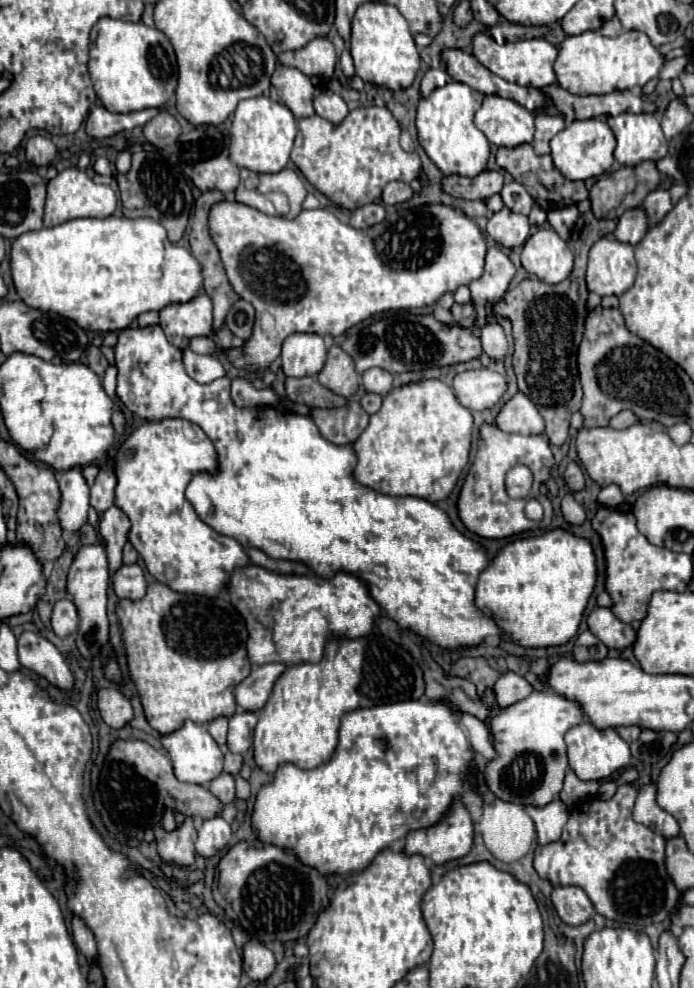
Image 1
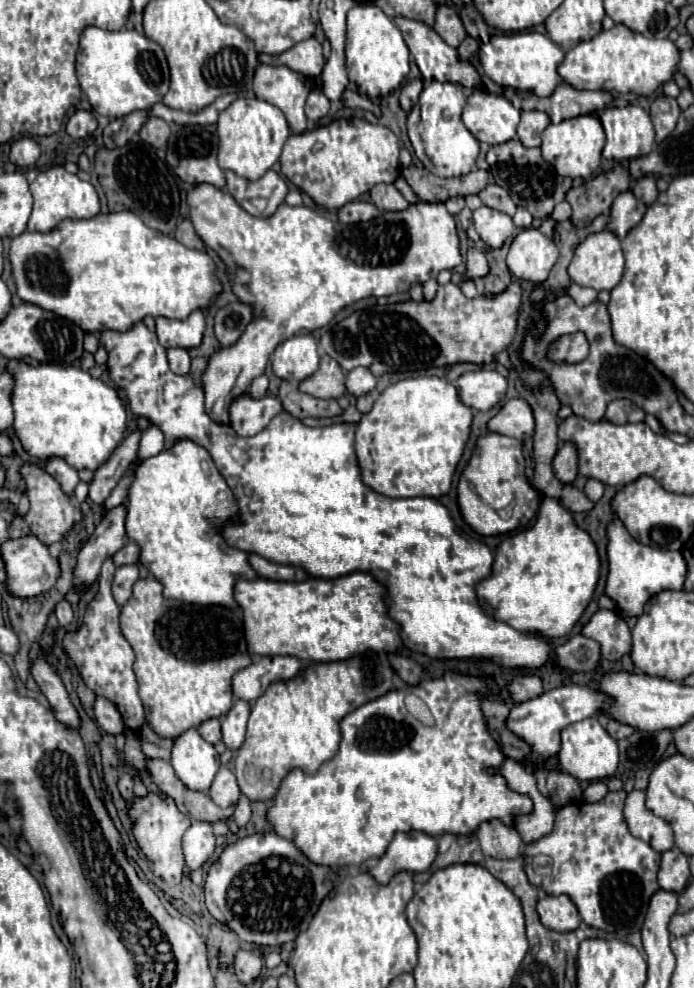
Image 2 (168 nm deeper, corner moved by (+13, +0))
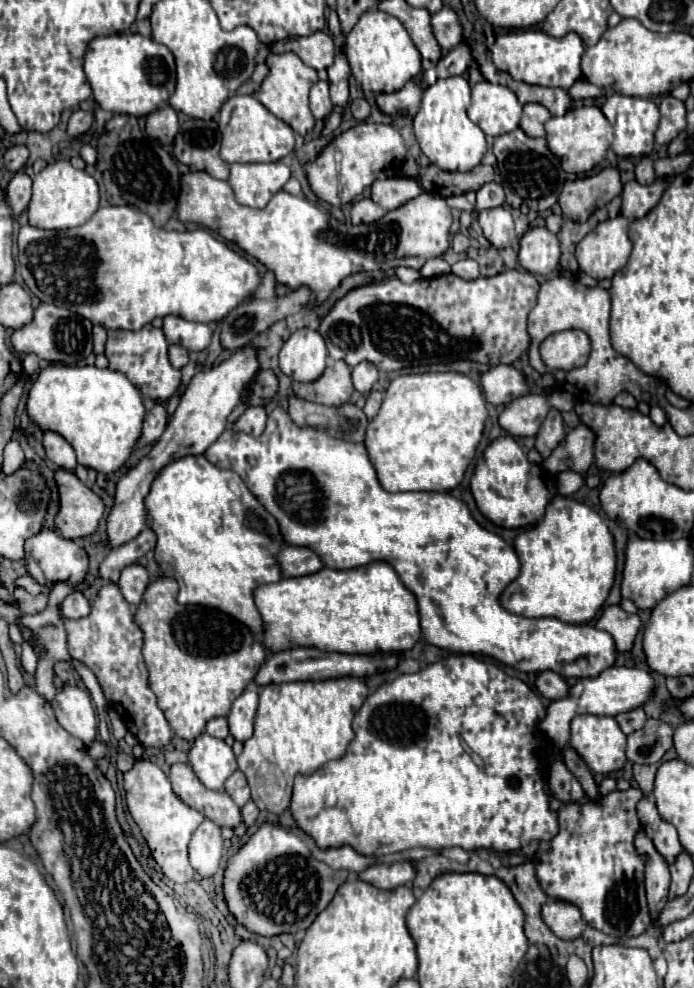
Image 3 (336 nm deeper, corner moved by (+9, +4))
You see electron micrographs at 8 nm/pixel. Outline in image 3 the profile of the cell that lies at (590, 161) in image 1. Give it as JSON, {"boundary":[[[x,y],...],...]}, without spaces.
{"boundary":[[[576,106],[560,118],[552,116],[544,124],[544,128],[548,148],[552,150],[554,156],[558,156],[562,168],[574,174],[590,172],[594,166],[598,166],[604,160],[606,150],[612,142],[612,126],[608,124],[608,120],[604,120],[604,114],[600,112],[598,106]]]}

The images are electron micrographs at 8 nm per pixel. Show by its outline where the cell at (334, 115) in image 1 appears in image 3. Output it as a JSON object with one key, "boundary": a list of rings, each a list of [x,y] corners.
{"boundary":[[[316,82],[310,90],[310,110],[314,118],[326,118],[332,112],[332,100],[328,96],[328,82]]]}

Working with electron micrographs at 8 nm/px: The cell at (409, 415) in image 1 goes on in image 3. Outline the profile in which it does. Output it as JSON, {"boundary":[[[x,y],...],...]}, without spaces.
{"boundary":[[[458,372],[408,374],[390,382],[382,408],[366,428],[364,446],[388,492],[446,492],[456,488],[474,458],[488,418],[476,382]]]}

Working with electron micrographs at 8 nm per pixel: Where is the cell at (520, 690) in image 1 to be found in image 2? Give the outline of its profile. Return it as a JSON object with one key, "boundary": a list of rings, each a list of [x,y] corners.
{"boundary":[[[516,676],[510,682],[510,694],[516,702],[526,702],[544,692],[542,688],[542,678],[540,676]]]}

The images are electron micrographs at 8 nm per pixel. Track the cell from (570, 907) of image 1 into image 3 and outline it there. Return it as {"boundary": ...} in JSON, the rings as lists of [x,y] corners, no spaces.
{"boundary":[[[550,900],[542,906],[542,920],[546,926],[564,940],[574,940],[582,934],[586,922],[578,906],[564,900]]]}

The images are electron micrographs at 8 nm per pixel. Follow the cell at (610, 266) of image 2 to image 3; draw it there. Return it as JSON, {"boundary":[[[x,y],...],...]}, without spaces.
{"boundary":[[[624,216],[600,222],[576,246],[576,260],[580,270],[596,280],[612,278],[618,270],[622,270],[632,250],[626,230],[628,220],[624,220]]]}

